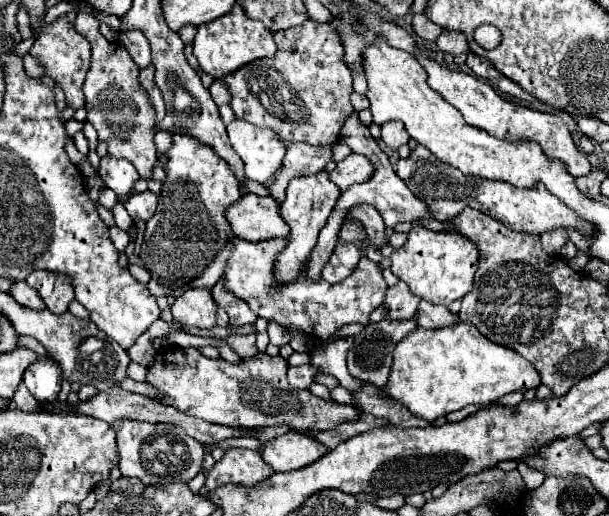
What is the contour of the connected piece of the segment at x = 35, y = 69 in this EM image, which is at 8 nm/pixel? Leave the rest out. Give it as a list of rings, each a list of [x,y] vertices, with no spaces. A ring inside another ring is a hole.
[[[30,54],[24,56],[24,68],[26,68],[26,72],[28,72],[30,76],[34,76],[34,78],[42,78],[42,76],[44,76],[44,66],[42,66],[36,58],[32,58]]]

